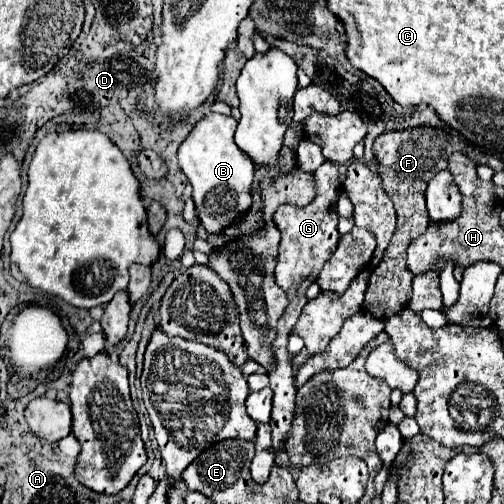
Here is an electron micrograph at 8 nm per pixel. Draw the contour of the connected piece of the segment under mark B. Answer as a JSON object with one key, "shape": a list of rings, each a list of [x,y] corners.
{"shape":[[[212,112],[204,116],[188,134],[188,138],[178,148],[178,162],[192,184],[192,198],[196,202],[196,212],[208,234],[216,234],[244,214],[250,204],[250,188],[254,178],[254,164],[244,150],[234,142],[234,130],[238,120],[234,116]]]}

